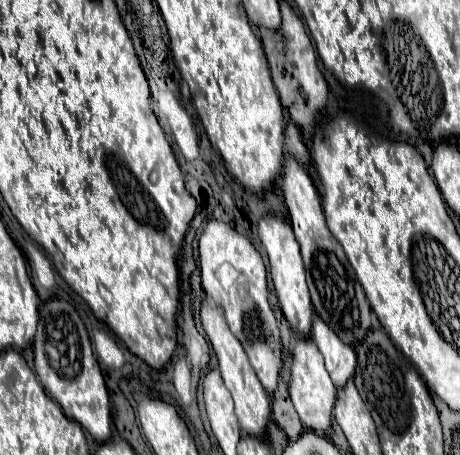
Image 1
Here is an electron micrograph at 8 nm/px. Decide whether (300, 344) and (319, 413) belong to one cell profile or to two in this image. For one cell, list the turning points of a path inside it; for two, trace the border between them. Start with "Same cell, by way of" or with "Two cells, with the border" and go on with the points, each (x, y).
Same cell, by way of (310, 354)

